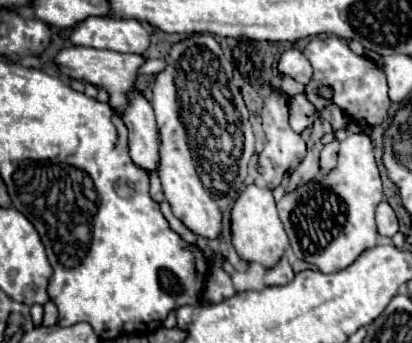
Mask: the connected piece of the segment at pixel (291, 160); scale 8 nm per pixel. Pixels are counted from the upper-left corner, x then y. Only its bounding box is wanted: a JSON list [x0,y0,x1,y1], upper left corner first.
[258,88,306,190]

